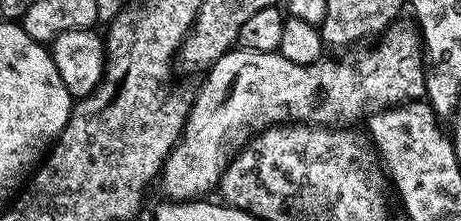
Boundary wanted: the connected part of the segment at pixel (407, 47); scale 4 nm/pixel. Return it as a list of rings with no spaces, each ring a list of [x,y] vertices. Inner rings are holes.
[[[399,20],[394,25],[387,28],[386,33],[381,35],[373,43],[371,50],[366,50],[359,56],[355,62],[333,62],[329,56],[323,57],[316,62],[310,62],[307,66],[296,64],[292,60],[288,60],[279,54],[277,50],[269,50],[268,52],[256,52],[245,48],[235,48],[230,50],[224,56],[220,56],[220,60],[213,62],[205,71],[206,79],[202,82],[202,87],[198,90],[198,95],[193,95],[190,111],[186,114],[186,123],[182,128],[182,134],[178,137],[178,142],[172,148],[172,152],[167,156],[166,163],[162,166],[160,175],[160,183],[162,182],[162,190],[166,193],[165,197],[171,202],[188,202],[191,200],[201,199],[210,189],[217,187],[222,181],[222,174],[226,170],[226,165],[230,159],[250,141],[251,137],[268,126],[277,126],[279,124],[294,123],[294,124],[313,124],[315,126],[324,126],[327,128],[338,127],[353,127],[353,122],[369,119],[371,114],[375,114],[377,110],[389,107],[391,104],[401,103],[403,100],[418,100],[426,93],[426,72],[424,69],[424,47],[422,44],[422,35],[417,25],[409,26],[405,20]]]

